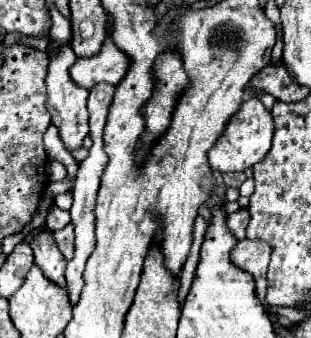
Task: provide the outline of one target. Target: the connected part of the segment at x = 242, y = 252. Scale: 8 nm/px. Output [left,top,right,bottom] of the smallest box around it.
[231,240,271,300]

